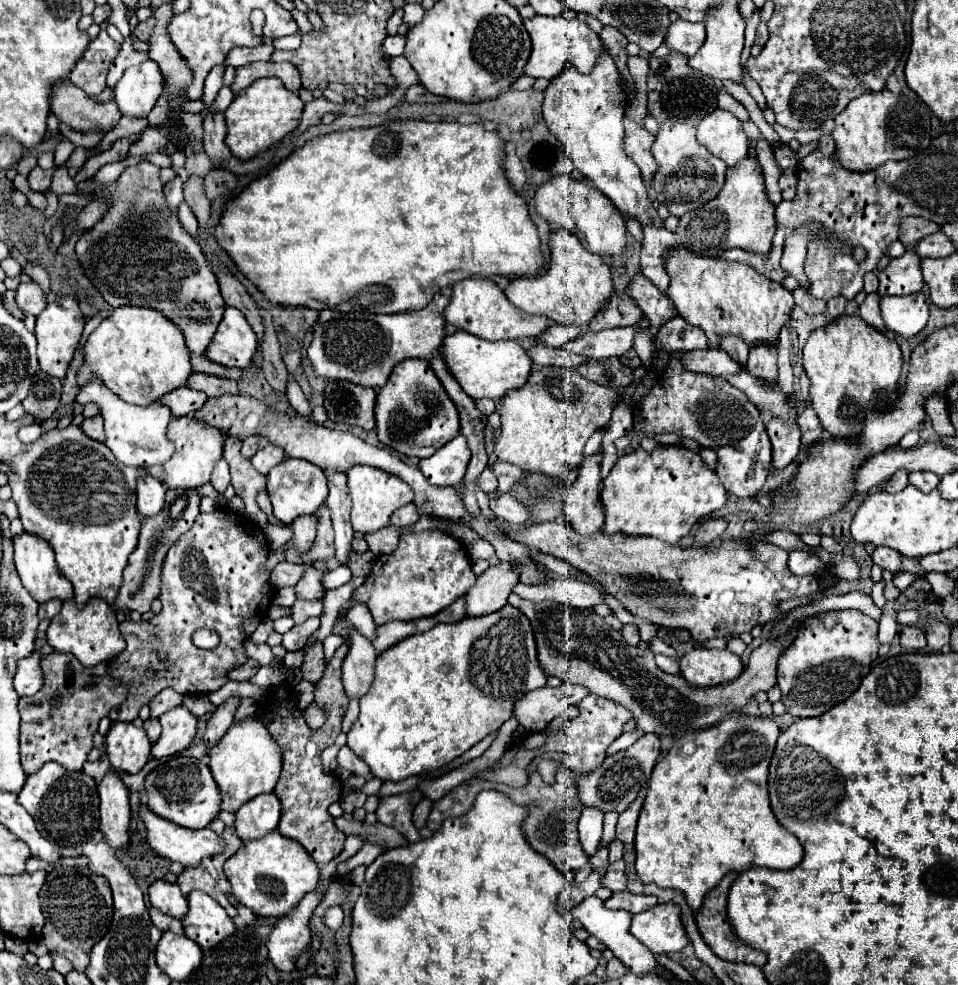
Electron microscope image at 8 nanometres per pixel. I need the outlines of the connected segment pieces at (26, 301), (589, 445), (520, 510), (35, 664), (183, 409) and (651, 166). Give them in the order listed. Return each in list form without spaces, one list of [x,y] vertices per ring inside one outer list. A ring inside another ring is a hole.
[[[34,281],[22,283],[16,291],[16,303],[24,313],[32,313],[38,315],[44,307],[46,307],[46,293],[42,291],[42,287]]]
[[[602,428],[600,430],[595,431],[590,439],[587,441],[584,450],[583,450],[583,459],[597,453],[599,449],[601,449],[602,438],[604,435],[604,431]]]
[[[508,493],[500,495],[500,497],[490,497],[490,509],[496,517],[504,519],[510,525],[520,525],[528,521],[528,509],[524,505],[520,505],[514,497],[510,497]]]
[[[32,653],[32,657],[18,661],[18,671],[14,677],[14,689],[20,697],[30,697],[32,693],[38,693],[40,687],[44,685],[40,659],[42,659],[40,653]]]
[[[180,387],[174,393],[164,395],[162,405],[166,405],[174,417],[184,417],[184,415],[198,411],[206,403],[206,399],[208,399],[206,393],[200,393],[188,387]]]
[[[624,117],[626,127],[626,155],[640,167],[642,179],[648,183],[652,179],[652,173],[656,171],[656,161],[650,153],[654,135],[650,135],[642,125],[636,125],[628,117]]]

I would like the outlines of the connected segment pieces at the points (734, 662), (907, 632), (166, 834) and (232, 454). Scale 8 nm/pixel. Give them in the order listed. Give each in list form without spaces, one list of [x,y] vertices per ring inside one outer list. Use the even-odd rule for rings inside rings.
[[[696,647],[680,659],[680,669],[682,677],[690,685],[712,687],[736,679],[744,671],[744,665],[740,657],[728,649],[718,651],[718,649]]]
[[[902,627],[900,633],[900,643],[908,649],[908,651],[924,651],[926,649],[926,633],[920,627]]]
[[[140,805],[138,815],[140,815],[140,821],[144,823],[144,829],[146,829],[146,837],[148,837],[150,847],[160,857],[166,857],[170,861],[178,861],[184,867],[196,867],[204,857],[212,857],[212,855],[216,855],[216,853],[220,853],[224,849],[222,839],[214,831],[210,831],[208,827],[198,829],[198,831],[192,831],[188,827],[180,827],[180,825],[164,819],[164,817],[158,817],[146,805]]]
[[[226,437],[224,445],[224,459],[230,465],[230,475],[232,475],[232,485],[236,489],[236,495],[244,499],[246,511],[244,515],[258,527],[264,527],[268,523],[266,513],[256,505],[256,495],[266,487],[266,477],[256,473],[252,467],[252,461],[242,457],[240,453],[242,441],[238,437]]]

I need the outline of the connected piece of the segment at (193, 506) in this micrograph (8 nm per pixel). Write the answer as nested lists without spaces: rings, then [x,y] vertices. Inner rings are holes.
[[[168,489],[166,491],[164,509],[158,515],[148,517],[140,529],[138,547],[130,555],[130,563],[124,569],[124,581],[122,581],[120,593],[114,603],[116,611],[120,611],[120,609],[138,611],[138,613],[150,611],[152,601],[160,595],[160,571],[162,571],[166,553],[178,541],[178,537],[184,535],[192,527],[194,519],[200,513],[198,503],[200,503],[200,495],[196,493],[196,489]]]

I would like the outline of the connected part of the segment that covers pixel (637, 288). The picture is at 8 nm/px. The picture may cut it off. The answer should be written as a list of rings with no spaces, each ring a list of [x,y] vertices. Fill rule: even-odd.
[[[642,273],[634,275],[632,281],[628,283],[628,295],[636,301],[636,305],[650,319],[652,340],[655,340],[660,325],[668,321],[672,315],[676,315],[672,301],[668,299],[666,293],[660,293]]]

